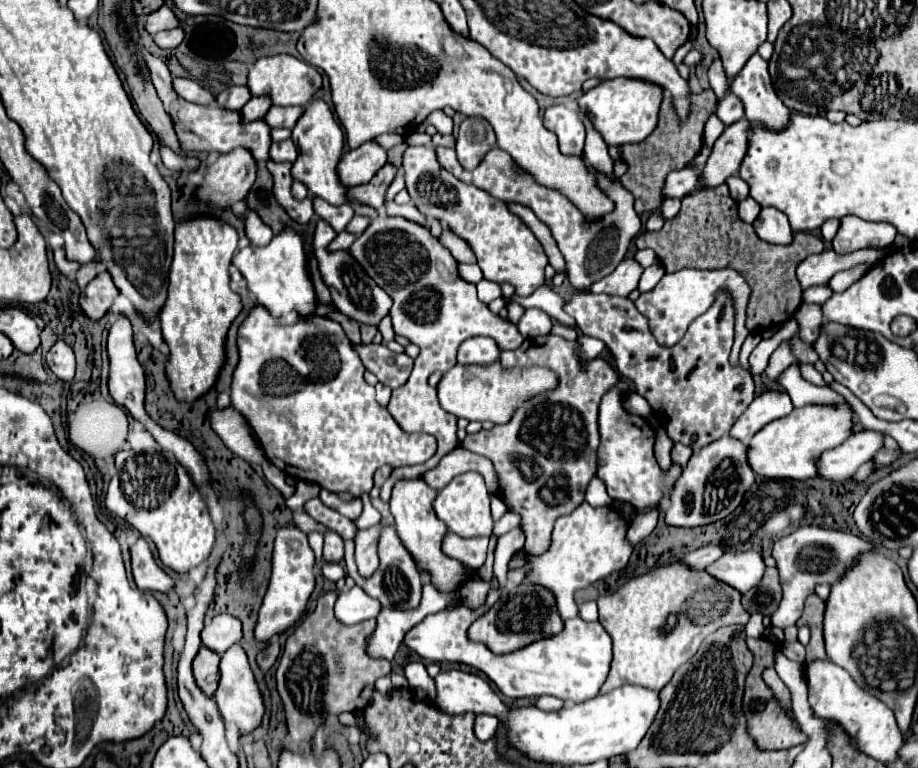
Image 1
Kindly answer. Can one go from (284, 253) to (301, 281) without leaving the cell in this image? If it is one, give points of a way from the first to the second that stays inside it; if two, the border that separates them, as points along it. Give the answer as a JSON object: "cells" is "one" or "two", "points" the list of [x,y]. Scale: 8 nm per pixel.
{"cells":"one","points":[[296,266]]}

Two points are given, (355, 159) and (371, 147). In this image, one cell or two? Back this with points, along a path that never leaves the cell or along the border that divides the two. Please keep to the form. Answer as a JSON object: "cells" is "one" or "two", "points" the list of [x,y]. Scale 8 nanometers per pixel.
{"cells":"one","points":[[354,156]]}

